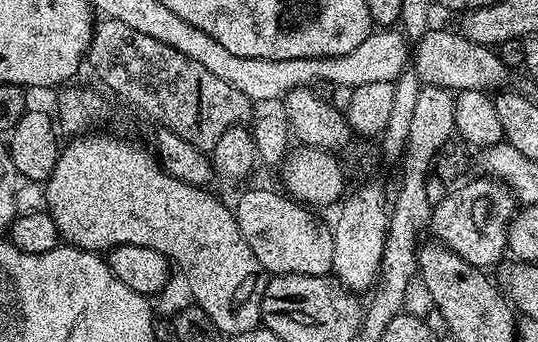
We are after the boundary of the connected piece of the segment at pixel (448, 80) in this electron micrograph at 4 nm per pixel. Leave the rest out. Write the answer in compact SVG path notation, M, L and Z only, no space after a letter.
M430 30L417 41L417 44L418 49L414 52L412 68L418 73L423 85L447 88L455 93L476 90L487 94L497 93L503 86L509 85L506 83L512 76L511 69L504 66L497 51L485 44L472 42L459 31L434 32Z

